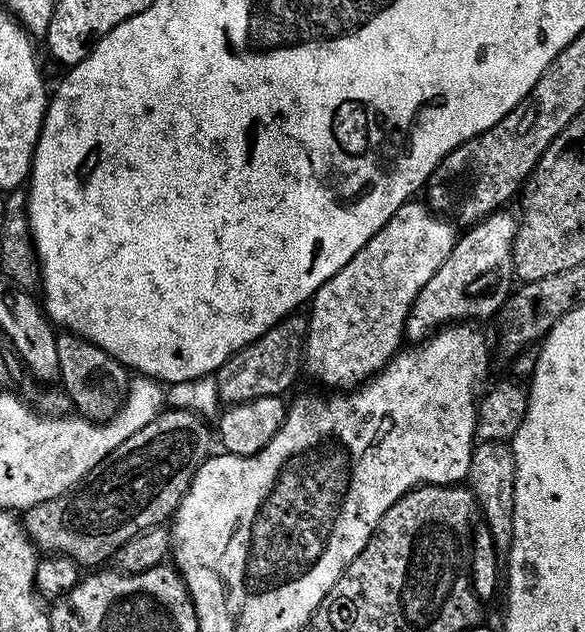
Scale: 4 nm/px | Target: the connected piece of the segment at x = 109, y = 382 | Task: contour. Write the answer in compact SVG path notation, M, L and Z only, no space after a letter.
M71 334L57 335L59 383L72 399L72 407L79 415L97 422L102 422L104 404L110 392L128 390L129 373L120 361L114 359L106 350L102 350L89 340Z

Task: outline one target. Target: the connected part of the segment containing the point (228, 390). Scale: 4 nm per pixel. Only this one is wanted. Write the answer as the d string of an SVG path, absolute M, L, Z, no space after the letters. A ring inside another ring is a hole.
M293 314L287 320L276 324L262 338L258 338L248 348L242 349L237 356L230 357L216 373L215 379L219 388L221 401L225 405L245 404L254 402L258 398L270 398L271 396L283 397L284 392L292 388L300 368L302 372L302 361L306 356L306 337L308 335L308 320L300 314Z

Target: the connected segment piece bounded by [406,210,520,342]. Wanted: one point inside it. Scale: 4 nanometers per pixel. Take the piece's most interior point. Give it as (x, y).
(475, 282)

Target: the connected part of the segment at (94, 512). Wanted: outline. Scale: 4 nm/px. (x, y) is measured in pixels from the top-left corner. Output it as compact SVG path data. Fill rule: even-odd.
M165 410L146 430L138 430L130 442L122 442L107 461L95 468L82 483L65 496L29 508L22 523L29 540L41 553L68 556L85 569L92 570L113 559L121 548L138 534L167 525L175 517L190 490L196 471L206 459L208 444L204 441L205 421L193 412Z

